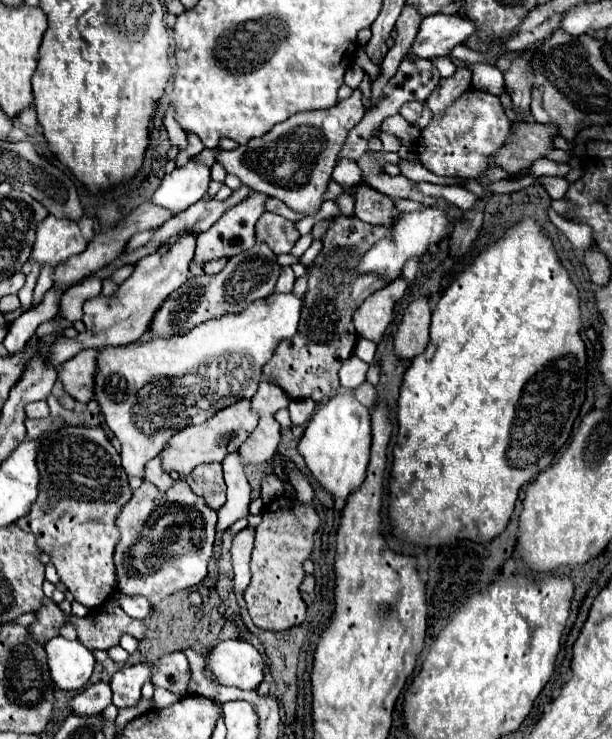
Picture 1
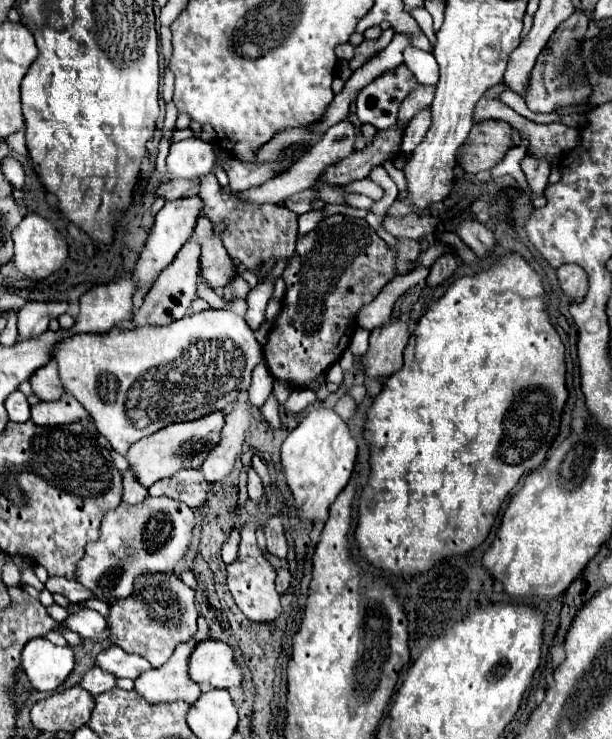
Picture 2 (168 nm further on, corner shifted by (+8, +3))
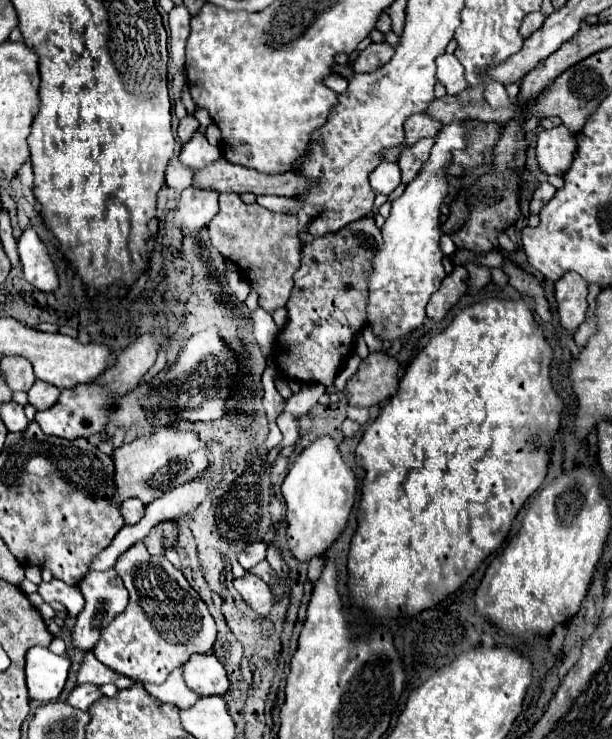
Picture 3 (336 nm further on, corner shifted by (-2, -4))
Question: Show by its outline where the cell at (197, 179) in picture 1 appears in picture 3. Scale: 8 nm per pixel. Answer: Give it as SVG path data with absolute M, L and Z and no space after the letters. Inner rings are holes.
M196 132L194 138L188 144L184 144L184 148L180 152L180 162L184 166L192 168L194 172L214 164L220 158L222 158L222 150L218 146L208 144L208 140L204 138L202 132Z

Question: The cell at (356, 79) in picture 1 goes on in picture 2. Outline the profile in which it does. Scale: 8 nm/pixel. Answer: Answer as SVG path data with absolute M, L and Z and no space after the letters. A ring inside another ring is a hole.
M386 29L386 31L382 31L382 35L380 35L376 41L364 39L364 41L356 47L356 53L354 53L352 61L350 61L350 69L354 71L356 67L360 67L360 63L366 63L368 59L372 59L372 55L380 53L380 51L392 41L392 37L394 37L394 31L392 31L392 29Z

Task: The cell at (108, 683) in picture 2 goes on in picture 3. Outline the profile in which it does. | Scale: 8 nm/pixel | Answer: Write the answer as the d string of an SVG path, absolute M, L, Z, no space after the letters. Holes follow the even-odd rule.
M82 684L82 686L76 686L76 690L72 690L66 702L70 702L80 710L88 710L90 704L94 704L98 698L102 698L102 692L96 684Z

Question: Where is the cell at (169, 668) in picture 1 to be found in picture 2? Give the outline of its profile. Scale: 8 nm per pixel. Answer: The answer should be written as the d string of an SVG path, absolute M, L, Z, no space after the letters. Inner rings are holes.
M108 647L102 653L98 653L94 665L106 673L112 673L116 677L128 677L128 679L136 679L142 671L152 669L152 665L144 657L130 655L120 647Z

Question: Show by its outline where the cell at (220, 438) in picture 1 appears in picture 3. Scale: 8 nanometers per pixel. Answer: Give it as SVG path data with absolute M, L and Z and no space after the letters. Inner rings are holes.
M160 428L158 432L154 432L154 436L140 436L134 442L122 444L122 448L114 450L112 454L118 484L114 500L124 502L128 498L140 498L144 504L150 504L168 490L172 490L176 482L184 484L204 472L208 468L208 454L208 444L190 428Z

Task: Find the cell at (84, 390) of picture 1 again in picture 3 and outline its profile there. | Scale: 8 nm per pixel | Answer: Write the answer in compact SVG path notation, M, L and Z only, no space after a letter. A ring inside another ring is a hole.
M36 380L34 386L28 390L28 400L38 410L48 410L50 406L54 406L58 396L60 396L60 390L54 388L52 384L46 384L44 380Z

